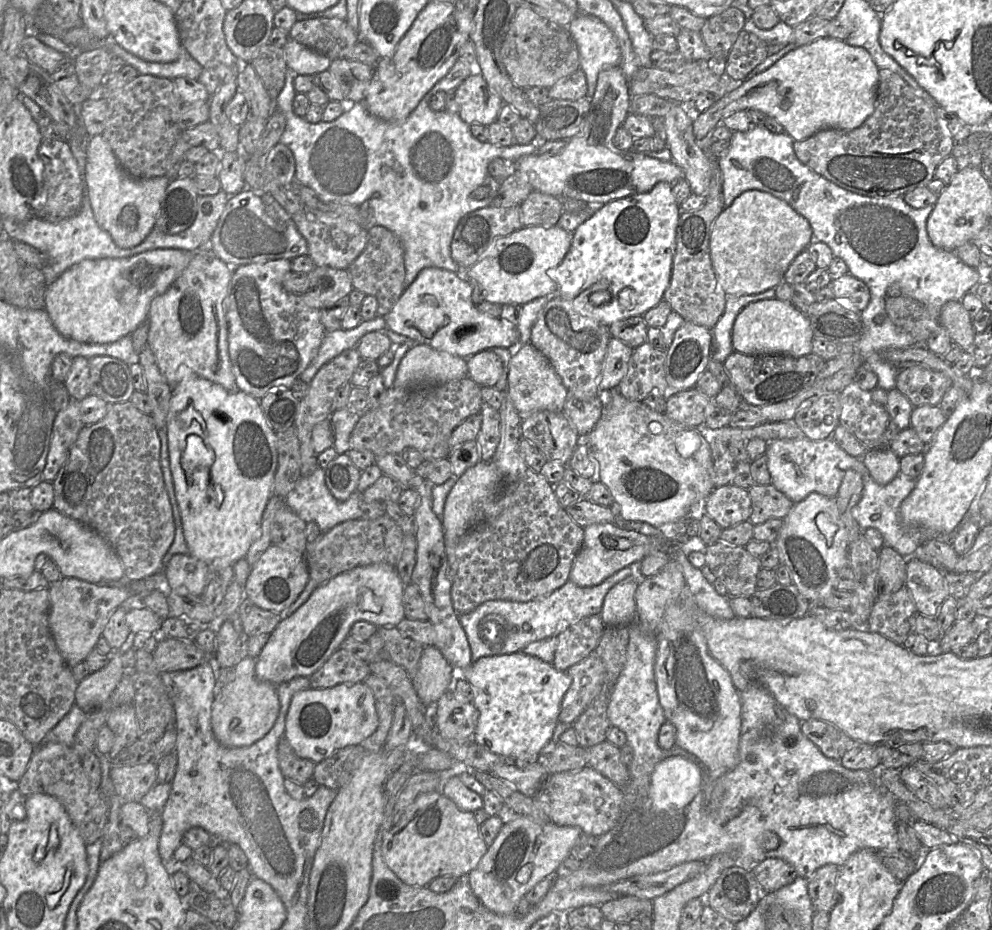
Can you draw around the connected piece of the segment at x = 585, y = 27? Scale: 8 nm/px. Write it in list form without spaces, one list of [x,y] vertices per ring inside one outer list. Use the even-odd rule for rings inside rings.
[[[577,14],[567,28],[577,45],[580,68],[587,79],[587,97],[592,100],[599,73],[620,66],[622,56],[618,41],[604,22],[590,14]]]

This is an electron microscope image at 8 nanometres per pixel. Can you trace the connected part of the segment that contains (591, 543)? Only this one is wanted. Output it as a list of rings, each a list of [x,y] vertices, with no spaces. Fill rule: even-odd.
[[[616,523],[591,524],[584,528],[583,545],[573,561],[569,580],[580,587],[597,586],[625,567],[637,567],[644,557],[655,550],[669,555],[669,550],[673,547],[681,547],[687,556],[692,551],[705,553],[707,548],[699,536],[684,537],[680,543],[680,546],[675,546],[664,535],[662,537],[647,536],[619,527]]]

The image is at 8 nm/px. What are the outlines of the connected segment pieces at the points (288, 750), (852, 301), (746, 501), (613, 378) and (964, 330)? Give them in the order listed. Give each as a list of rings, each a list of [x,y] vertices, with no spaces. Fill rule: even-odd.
[[[282,737],[278,744],[279,766],[283,776],[303,786],[313,777],[315,763],[298,757],[289,742]]]
[[[850,274],[832,279],[830,287],[835,299],[861,312],[870,302],[870,290],[861,280]]]
[[[733,484],[716,487],[704,502],[704,513],[708,514],[722,529],[749,520],[751,499],[748,489]]]
[[[615,337],[610,338],[602,365],[599,391],[618,389],[619,383],[627,373],[633,350],[634,348],[621,340]]]
[[[949,301],[942,307],[940,324],[947,330],[951,340],[964,352],[973,353],[975,331],[972,318],[961,301]]]

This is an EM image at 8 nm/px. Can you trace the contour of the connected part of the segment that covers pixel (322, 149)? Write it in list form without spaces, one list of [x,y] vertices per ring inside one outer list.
[[[458,58],[452,68],[448,73],[440,79],[420,100],[416,108],[409,114],[409,116],[402,122],[392,123],[380,118],[373,116],[366,108],[363,101],[355,102],[353,107],[347,111],[343,112],[337,119],[332,122],[323,122],[319,123],[309,123],[304,117],[299,117],[295,115],[292,109],[293,99],[296,95],[294,89],[293,80],[296,76],[296,73],[291,69],[286,69],[285,82],[284,86],[275,100],[276,108],[279,109],[286,119],[286,127],[283,134],[280,137],[279,142],[286,145],[292,152],[295,160],[295,180],[312,190],[314,190],[318,196],[325,201],[335,201],[345,204],[351,204],[355,206],[366,204],[369,206],[372,213],[372,223],[386,227],[392,231],[401,241],[404,248],[404,258],[405,258],[405,288],[409,286],[417,277],[418,273],[427,267],[437,267],[443,268],[452,272],[457,273],[460,269],[460,266],[453,260],[451,256],[451,241],[455,231],[455,228],[459,221],[468,213],[471,213],[475,210],[481,209],[483,207],[491,205],[491,201],[495,194],[492,191],[488,194],[488,197],[484,199],[475,199],[471,196],[472,192],[483,184],[485,178],[488,175],[488,164],[494,158],[502,158],[513,163],[520,158],[536,153],[537,151],[537,142],[531,142],[529,144],[517,144],[514,143],[510,146],[497,146],[494,144],[478,141],[470,131],[470,125],[465,123],[457,113],[448,113],[445,110],[434,111],[429,107],[430,98],[438,91],[448,92],[450,90],[456,90],[456,88],[469,76],[473,74],[481,74],[481,69],[476,62],[468,62],[464,58]]]

